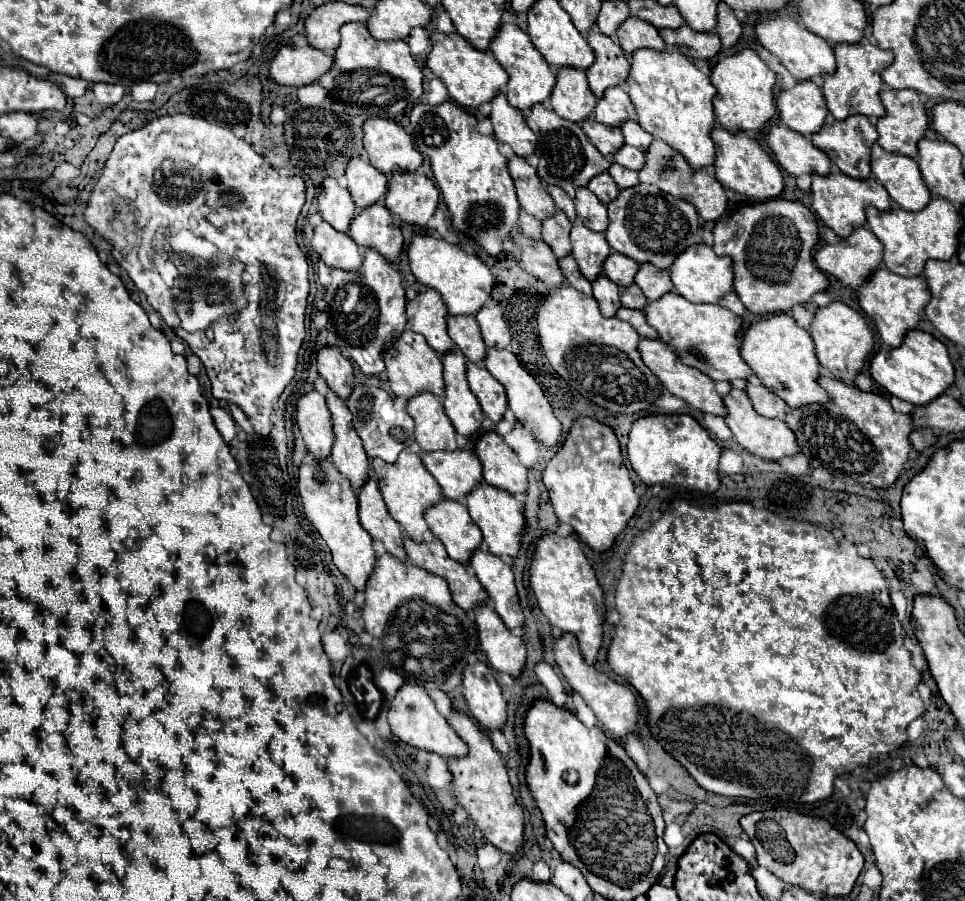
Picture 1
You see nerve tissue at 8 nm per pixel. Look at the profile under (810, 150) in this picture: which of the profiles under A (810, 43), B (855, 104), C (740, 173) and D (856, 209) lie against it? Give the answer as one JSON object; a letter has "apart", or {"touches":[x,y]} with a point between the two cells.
{"A":"apart","B":"apart","C":{"touches":[776,160]},"D":{"touches":[823,175]}}

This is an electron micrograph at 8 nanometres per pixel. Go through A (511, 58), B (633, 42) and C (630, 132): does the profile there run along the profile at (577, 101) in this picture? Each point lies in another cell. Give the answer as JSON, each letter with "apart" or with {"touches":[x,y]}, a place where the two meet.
{"A":{"touches":[553,86]},"B":"apart","C":"apart"}

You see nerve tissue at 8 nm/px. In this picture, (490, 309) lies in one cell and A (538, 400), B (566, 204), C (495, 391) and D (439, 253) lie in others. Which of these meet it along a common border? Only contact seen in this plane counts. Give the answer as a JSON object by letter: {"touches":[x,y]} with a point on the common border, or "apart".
{"A":{"touches":[497,348]},"B":"apart","C":"apart","D":{"touches":[482,307]}}

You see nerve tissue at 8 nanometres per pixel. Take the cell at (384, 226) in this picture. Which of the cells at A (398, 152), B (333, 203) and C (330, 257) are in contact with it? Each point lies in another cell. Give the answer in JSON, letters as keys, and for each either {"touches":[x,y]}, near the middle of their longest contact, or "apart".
{"A":"apart","B":{"touches":[351,222]},"C":{"touches":[355,242]}}

